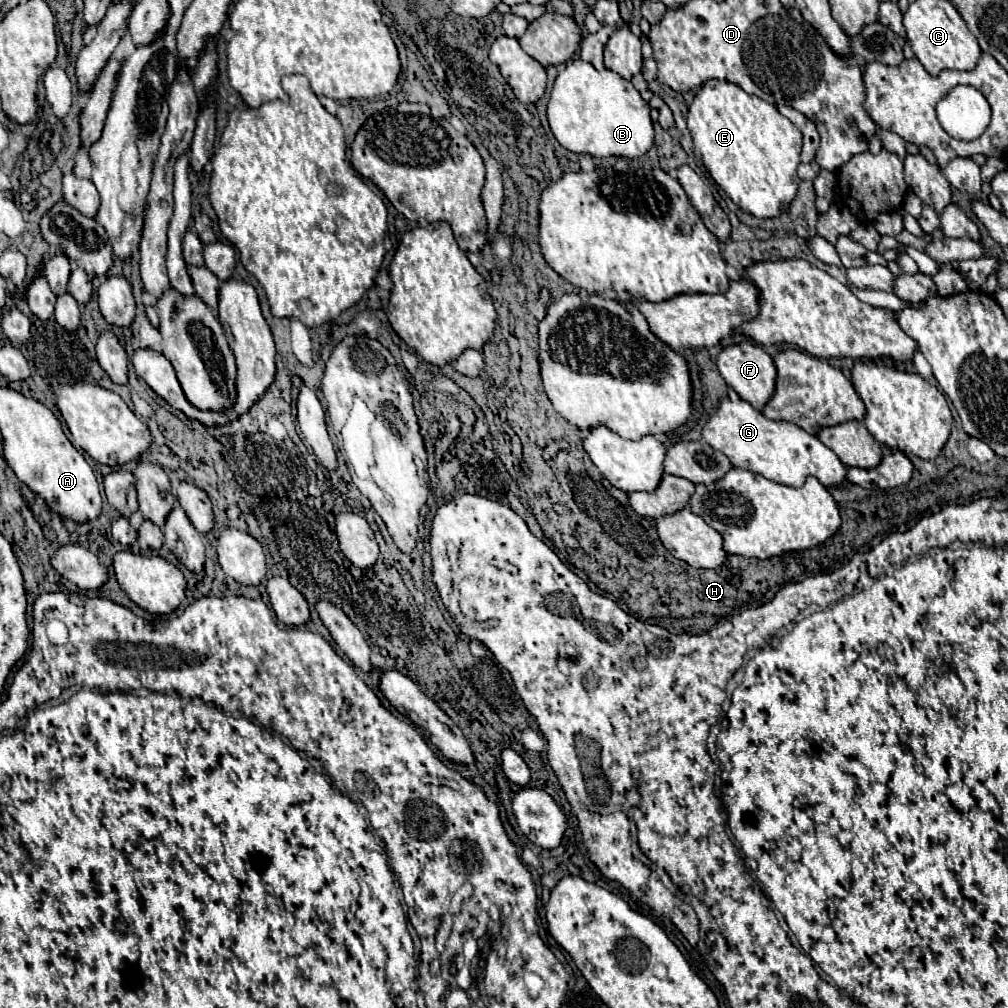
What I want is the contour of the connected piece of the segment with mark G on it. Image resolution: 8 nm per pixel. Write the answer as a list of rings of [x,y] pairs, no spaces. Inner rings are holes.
[[[731,398],[721,400],[715,416],[711,416],[709,422],[703,428],[703,438],[715,450],[723,452],[731,460],[731,464],[735,468],[761,474],[761,476],[765,476],[769,480],[775,480],[777,484],[803,486],[807,476],[815,476],[825,488],[843,488],[845,482],[847,482],[847,466],[843,466],[843,462],[837,458],[837,454],[831,448],[827,448],[817,436],[807,434],[803,428],[799,428],[799,426],[795,426],[791,422],[769,420],[759,410],[755,410],[749,402],[745,402],[745,400],[737,400],[737,402],[733,402]]]

